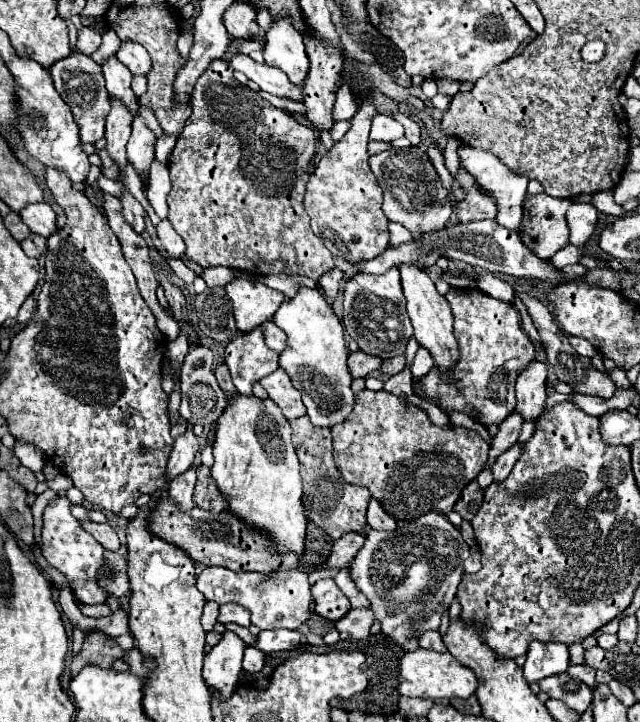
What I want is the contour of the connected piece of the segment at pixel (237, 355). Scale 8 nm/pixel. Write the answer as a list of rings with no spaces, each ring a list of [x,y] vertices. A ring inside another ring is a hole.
[[[261,329],[237,335],[225,349],[225,363],[229,367],[233,385],[241,395],[253,395],[253,383],[273,373],[279,355],[265,345]]]

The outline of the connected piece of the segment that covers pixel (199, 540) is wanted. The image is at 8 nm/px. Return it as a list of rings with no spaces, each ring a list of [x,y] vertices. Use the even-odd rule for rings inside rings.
[[[165,495],[157,507],[153,507],[149,515],[149,531],[167,543],[183,549],[195,563],[227,567],[231,571],[283,571],[283,569],[301,569],[303,563],[295,555],[269,555],[265,551],[265,543],[261,543],[261,535],[253,535],[253,531],[245,531],[229,511],[221,511],[217,515],[201,511],[197,507],[189,511],[181,511],[177,503]]]

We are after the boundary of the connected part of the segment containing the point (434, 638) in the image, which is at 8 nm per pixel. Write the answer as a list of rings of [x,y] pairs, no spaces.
[[[423,631],[423,633],[417,635],[417,639],[419,639],[419,645],[425,647],[425,649],[433,649],[433,651],[439,651],[439,653],[445,651],[445,645],[441,641],[439,631]]]

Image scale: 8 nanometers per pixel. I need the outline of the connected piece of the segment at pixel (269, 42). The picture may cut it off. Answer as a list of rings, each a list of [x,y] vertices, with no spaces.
[[[289,17],[277,19],[271,23],[269,31],[263,33],[265,63],[281,69],[291,83],[301,85],[305,71],[309,71],[309,59],[305,55],[305,45],[301,43],[303,35],[293,27]]]

